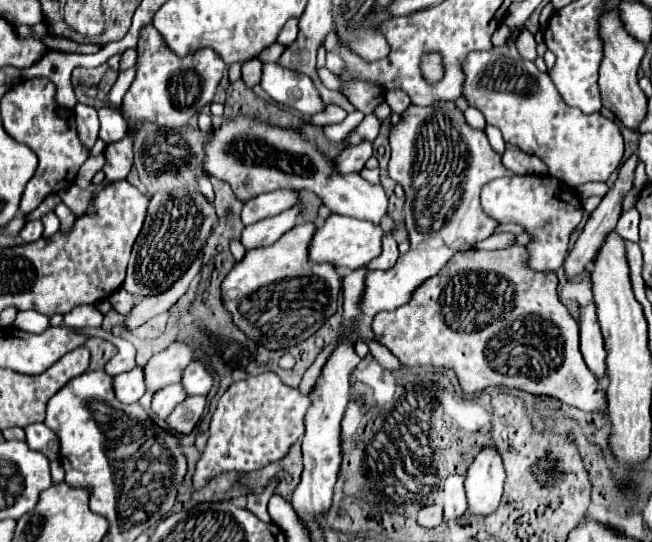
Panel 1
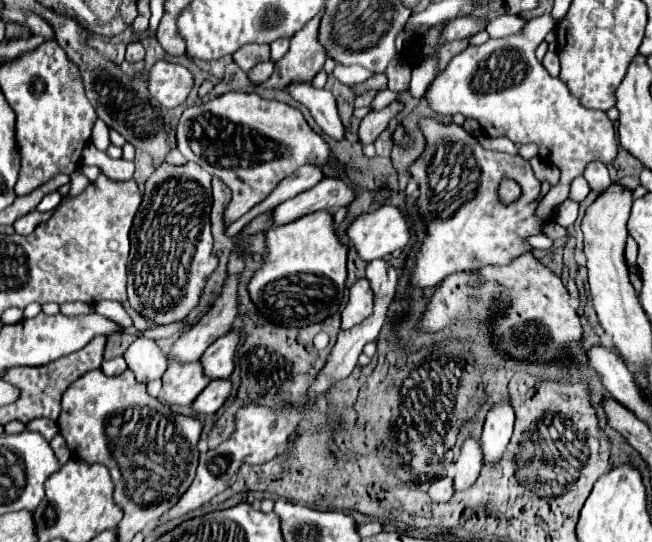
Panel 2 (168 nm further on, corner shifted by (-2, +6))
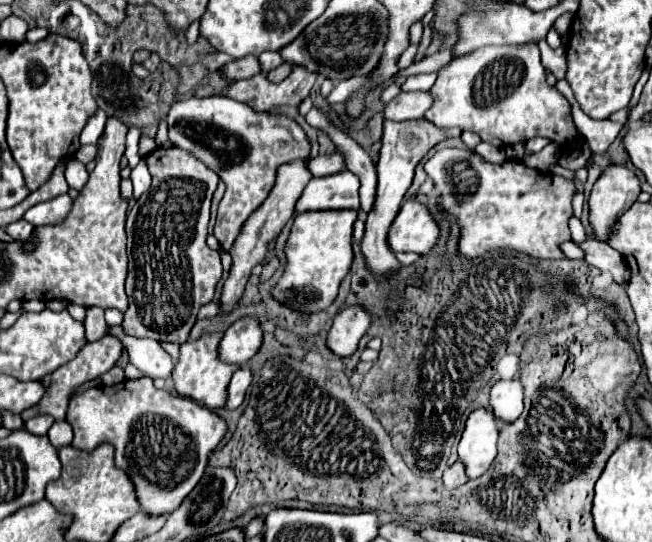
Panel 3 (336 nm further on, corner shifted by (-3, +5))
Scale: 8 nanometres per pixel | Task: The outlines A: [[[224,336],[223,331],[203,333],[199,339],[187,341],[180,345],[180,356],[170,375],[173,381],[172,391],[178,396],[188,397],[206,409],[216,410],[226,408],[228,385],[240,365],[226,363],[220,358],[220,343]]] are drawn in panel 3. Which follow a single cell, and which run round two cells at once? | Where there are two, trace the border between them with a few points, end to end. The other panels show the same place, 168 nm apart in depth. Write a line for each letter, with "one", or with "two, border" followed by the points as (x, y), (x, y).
A: one

